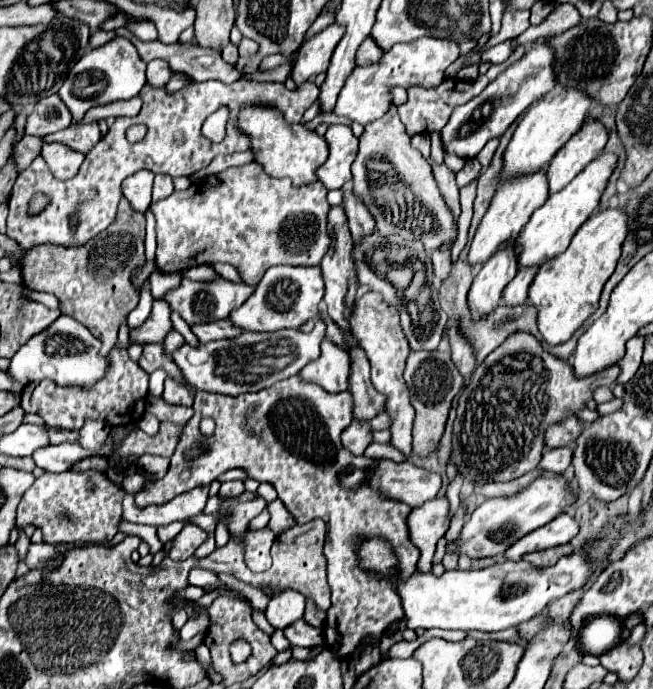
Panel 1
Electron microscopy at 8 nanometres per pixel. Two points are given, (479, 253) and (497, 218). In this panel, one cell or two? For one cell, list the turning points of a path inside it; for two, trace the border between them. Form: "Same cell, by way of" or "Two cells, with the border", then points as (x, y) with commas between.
Same cell, by way of (494, 236)

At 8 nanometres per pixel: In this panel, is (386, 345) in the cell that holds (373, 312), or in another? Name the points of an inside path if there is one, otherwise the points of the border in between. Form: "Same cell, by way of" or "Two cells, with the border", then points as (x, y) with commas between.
Same cell, by way of (373, 329)

